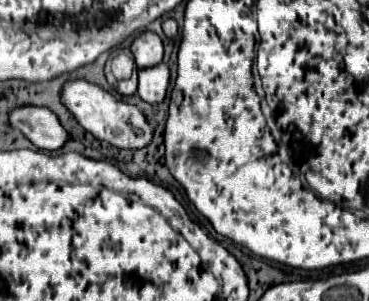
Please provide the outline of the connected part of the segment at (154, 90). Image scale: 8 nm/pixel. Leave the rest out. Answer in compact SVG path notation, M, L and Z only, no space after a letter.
M159 63L157 67L149 67L147 71L139 71L137 95L149 105L157 105L167 95L169 79L171 79L171 75L169 75L169 67L165 63Z

